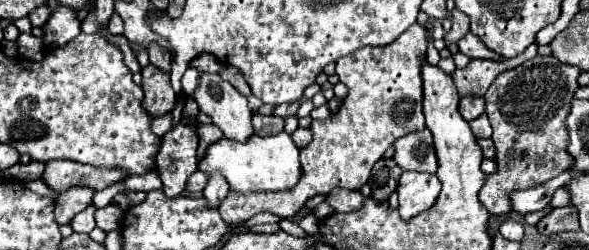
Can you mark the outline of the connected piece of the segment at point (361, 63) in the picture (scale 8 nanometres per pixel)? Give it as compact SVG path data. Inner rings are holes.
M415 23L391 45L363 47L347 57L341 57L337 61L337 75L341 83L349 87L349 95L335 115L325 121L311 123L309 129L313 133L313 141L301 149L303 181L287 193L251 193L251 197L243 197L243 193L229 191L225 201L219 205L223 221L227 225L239 225L261 211L291 217L315 195L327 195L337 187L361 189L367 183L373 165L395 143L395 139L409 135L411 131L425 129L421 113L423 89L419 77L419 65L425 51L425 29Z

